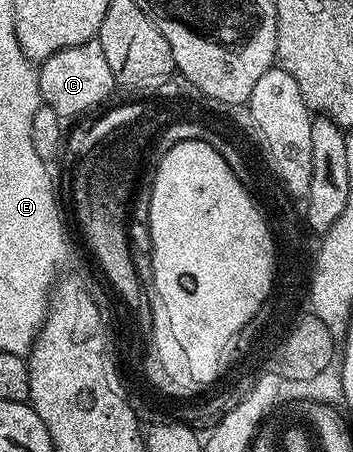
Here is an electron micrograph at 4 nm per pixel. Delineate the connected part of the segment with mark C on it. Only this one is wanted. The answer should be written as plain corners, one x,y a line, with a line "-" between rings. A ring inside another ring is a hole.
98,39
58,50
45,61
39,62
38,72
41,102
51,107
61,119
90,112
95,105
102,104
111,95
112,89
117,88
110,63
106,63
106,55

